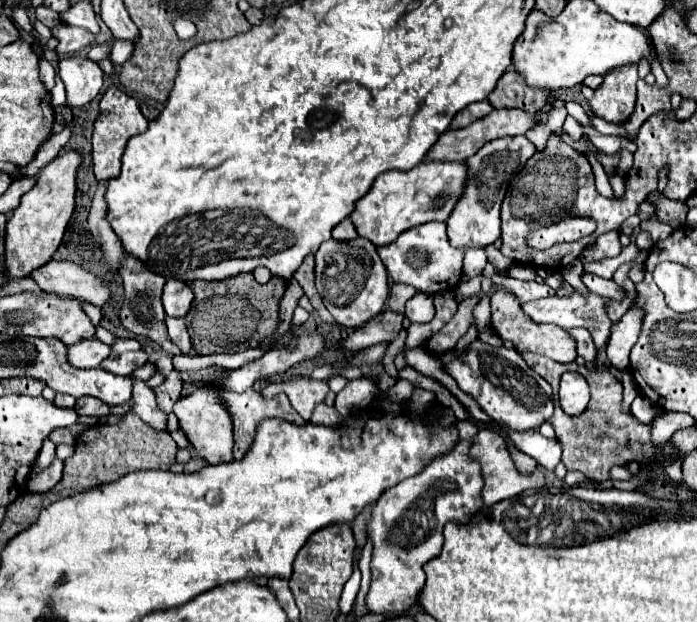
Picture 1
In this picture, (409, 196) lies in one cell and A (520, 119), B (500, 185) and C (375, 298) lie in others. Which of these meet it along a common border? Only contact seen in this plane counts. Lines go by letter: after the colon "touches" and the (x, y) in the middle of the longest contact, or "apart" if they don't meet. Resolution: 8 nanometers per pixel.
A: touches (444, 160)
B: touches (463, 192)
C: touches (368, 240)

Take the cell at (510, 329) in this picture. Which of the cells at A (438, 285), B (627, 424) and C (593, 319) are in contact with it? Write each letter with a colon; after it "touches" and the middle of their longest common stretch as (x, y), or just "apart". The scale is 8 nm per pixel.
A: apart
B: touches (547, 357)
C: touches (542, 322)

